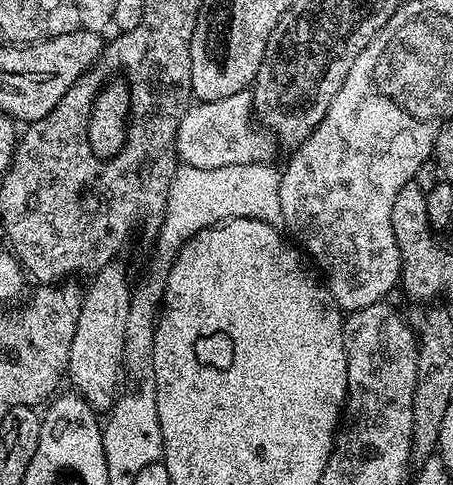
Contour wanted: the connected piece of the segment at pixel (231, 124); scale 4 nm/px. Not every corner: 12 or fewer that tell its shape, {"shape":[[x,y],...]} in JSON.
{"shape":[[249,92],[198,101],[176,156],[192,167],[257,165],[275,142]]}

